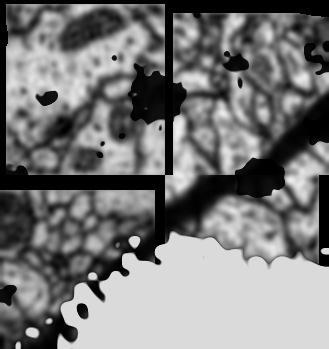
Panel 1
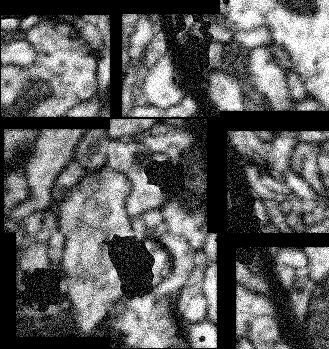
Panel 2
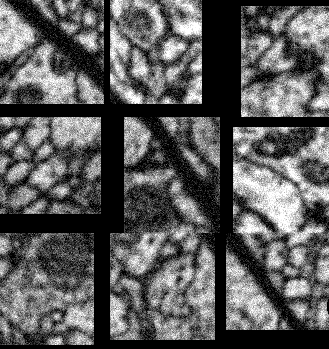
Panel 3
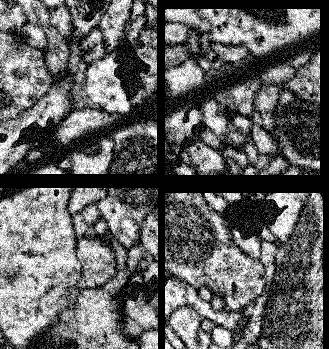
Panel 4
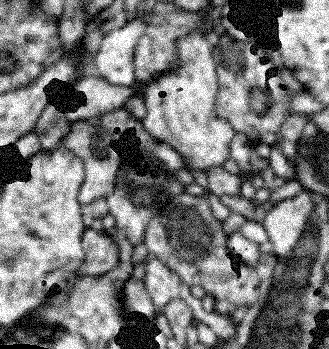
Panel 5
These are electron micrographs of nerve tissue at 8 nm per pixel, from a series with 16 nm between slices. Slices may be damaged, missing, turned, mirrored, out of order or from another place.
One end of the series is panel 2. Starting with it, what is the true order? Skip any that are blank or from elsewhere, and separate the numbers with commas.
2, 5, 4, 3, 1

